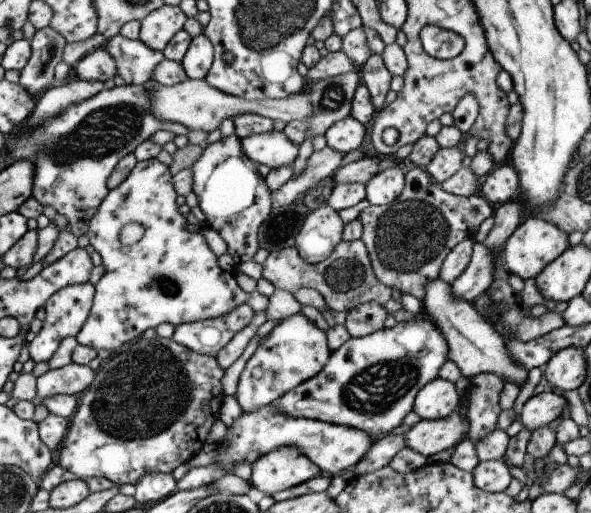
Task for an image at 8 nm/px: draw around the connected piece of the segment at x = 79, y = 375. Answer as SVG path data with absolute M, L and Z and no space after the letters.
M73 362L57 370L48 370L36 377L35 396L31 402L37 405L37 402L41 402L47 396L81 395L93 381L94 374L88 365L77 365Z

